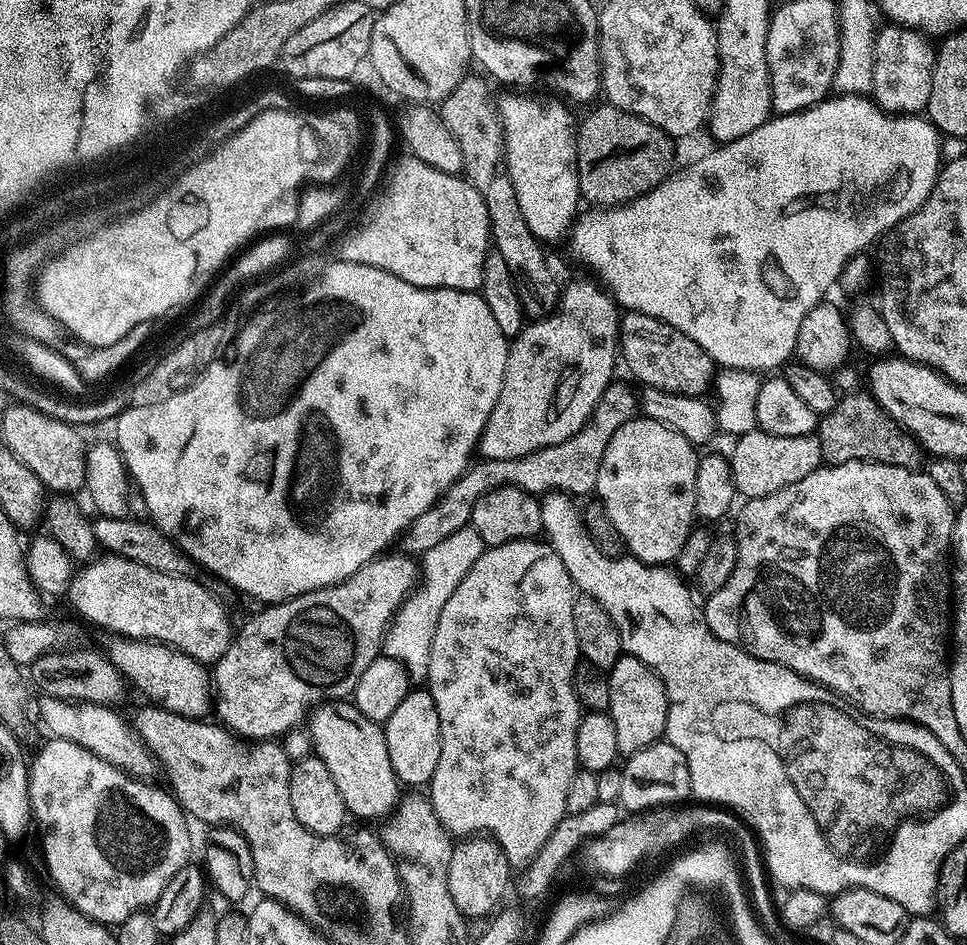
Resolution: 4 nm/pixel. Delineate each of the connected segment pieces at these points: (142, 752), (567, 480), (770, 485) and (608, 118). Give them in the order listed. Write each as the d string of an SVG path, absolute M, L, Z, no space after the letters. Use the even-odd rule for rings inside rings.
M41 695L40 718L49 737L58 740L69 740L90 754L98 754L102 762L110 762L118 770L138 780L151 781L158 770L158 761L153 755L148 743L141 738L139 731L132 728L119 716L119 711L103 704L71 704L68 700L59 700L53 696Z
M613 382L608 385L602 398L598 398L598 406L590 414L590 418L566 442L558 446L546 446L537 452L526 454L522 458L509 460L485 460L473 463L468 471L437 500L436 505L426 514L422 514L404 532L402 548L408 554L422 554L442 538L450 538L454 530L469 527L472 508L490 490L511 486L533 494L562 492L565 496L579 498L589 492L595 493L598 482L598 466L602 466L602 454L606 454L606 446L610 446L610 438L618 431L618 426L626 426L637 415L638 400L624 384ZM480 463L480 464L479 464ZM404 544L404 545L403 545Z
M757 430L735 437L733 444L736 445L730 451L728 465L732 468L734 486L741 497L749 500L774 494L774 490L782 490L782 486L791 486L824 464L822 446L815 434L786 438Z
M600 103L591 109L593 112L584 121L579 121L576 129L576 173L581 197L592 203L589 205L603 210L637 200L661 184L674 168L674 140L642 118L613 104Z

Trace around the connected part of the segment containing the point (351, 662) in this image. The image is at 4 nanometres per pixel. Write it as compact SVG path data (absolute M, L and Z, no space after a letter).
M392 550L387 554L377 556L375 560L366 562L366 566L359 568L349 580L344 580L340 584L331 584L328 588L319 588L313 592L295 596L289 600L282 601L281 604L270 604L261 607L259 609L261 612L254 613L241 628L239 625L235 629L226 654L222 654L222 658L217 660L211 669L210 683L214 689L214 716L215 712L217 716L215 716L215 719L229 732L243 738L245 741L268 742L273 738L280 738L283 732L290 731L295 724L300 724L303 720L305 723L309 713L319 708L321 704L325 702L340 702L345 698L351 697L358 686L358 678L362 678L366 666L370 666L370 662L374 662L376 657L381 655L384 647L384 636L388 633L389 626L392 625L392 617L404 605L404 600L411 595L421 579L421 569L418 567L417 561L415 564L412 560L415 559L411 555L405 554L400 550Z

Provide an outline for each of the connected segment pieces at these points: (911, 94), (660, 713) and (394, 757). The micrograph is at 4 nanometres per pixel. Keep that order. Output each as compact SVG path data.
M888 22L877 31L874 46L874 82L870 93L881 108L896 114L920 114L930 102L930 86L934 82L936 48L925 33Z
M624 654L608 672L610 682L610 706L608 715L618 733L618 750L631 754L657 743L665 735L664 727L669 718L668 695L660 675L646 662Z
M426 690L408 691L406 698L398 702L394 714L390 714L382 727L386 750L390 754L390 766L394 766L394 774L401 785L431 785L434 769L438 767L438 754L442 750L438 706L434 706L434 698Z

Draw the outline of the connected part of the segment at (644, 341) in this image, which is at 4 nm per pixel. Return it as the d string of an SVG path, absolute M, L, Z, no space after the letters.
M625 311L621 315L618 352L623 367L625 364L641 380L639 383L649 388L703 397L714 380L714 362L694 338L686 338L682 330L674 330L674 326L641 312Z

